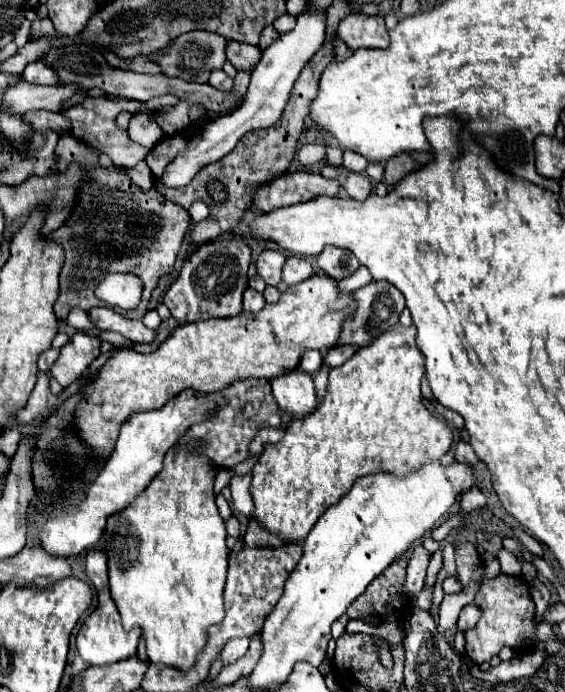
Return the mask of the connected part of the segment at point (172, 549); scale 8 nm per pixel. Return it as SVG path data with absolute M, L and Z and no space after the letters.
M175 446L163 464L163 470L151 480L151 484L135 498L129 508L113 514L107 520L105 528L105 548L107 548L107 560L109 560L109 584L111 584L111 596L115 604L119 604L119 614L123 618L123 626L129 630L133 626L139 626L145 634L145 646L147 646L147 656L149 662L161 662L165 666L177 668L181 674L187 674L195 662L197 656L203 652L207 644L207 628L215 626L217 622L223 620L225 616L225 602L223 602L223 588L225 588L225 578L227 578L227 558L229 558L229 548L225 546L225 522L219 516L219 510L215 506L215 492L213 492L213 474L211 474L213 462L205 460L201 454L193 454L191 446L181 448Z

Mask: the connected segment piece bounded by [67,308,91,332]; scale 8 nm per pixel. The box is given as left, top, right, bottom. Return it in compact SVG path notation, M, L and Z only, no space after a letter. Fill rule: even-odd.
M73 308L73 312L69 312L69 322L67 322L67 324L73 326L75 330L87 332L87 330L83 330L83 326L81 326L85 320L91 320L89 314L87 314L87 312L81 312L81 308Z

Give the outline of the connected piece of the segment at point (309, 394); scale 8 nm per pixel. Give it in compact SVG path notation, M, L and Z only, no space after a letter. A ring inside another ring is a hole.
M291 370L271 380L273 396L279 408L295 420L309 416L317 408L317 392L307 372Z

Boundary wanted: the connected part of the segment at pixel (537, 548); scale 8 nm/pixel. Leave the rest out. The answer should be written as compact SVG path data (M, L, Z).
M515 532L515 536L521 540L521 544L531 552L531 554L535 554L535 556L543 556L543 548L541 548L541 544L533 538L533 536L529 536L529 534L525 534L525 532Z

